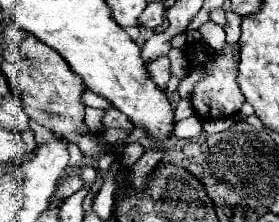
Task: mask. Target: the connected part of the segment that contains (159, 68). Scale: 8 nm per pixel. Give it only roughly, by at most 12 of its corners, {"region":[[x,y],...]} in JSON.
{"region":[[152,59],[146,67],[152,73],[154,83],[166,89],[170,79],[170,61]]}

